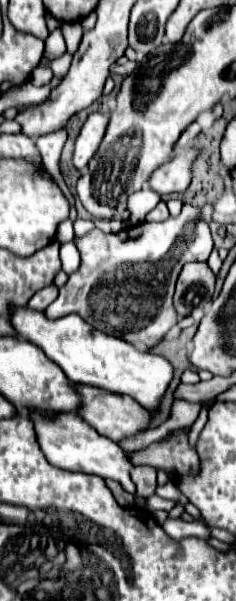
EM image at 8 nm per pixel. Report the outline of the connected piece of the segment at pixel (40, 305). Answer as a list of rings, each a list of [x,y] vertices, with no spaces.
[[[47,285],[47,287],[39,289],[39,291],[29,299],[27,307],[33,309],[33,311],[45,311],[45,309],[57,299],[57,293],[59,293],[59,291],[57,291],[55,285]]]

